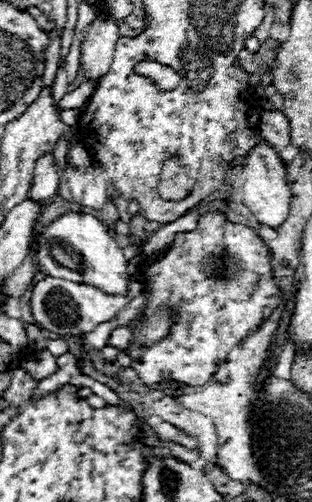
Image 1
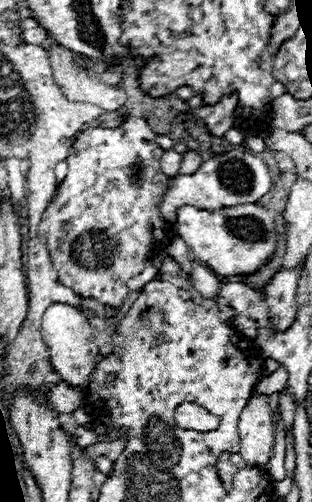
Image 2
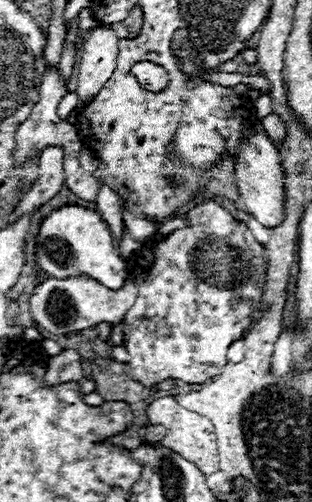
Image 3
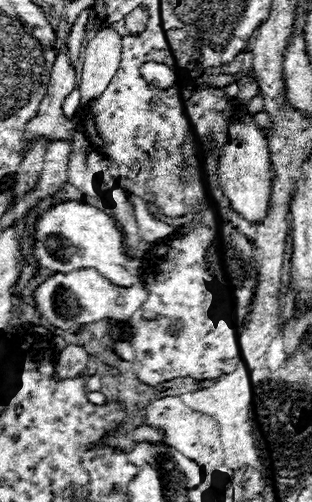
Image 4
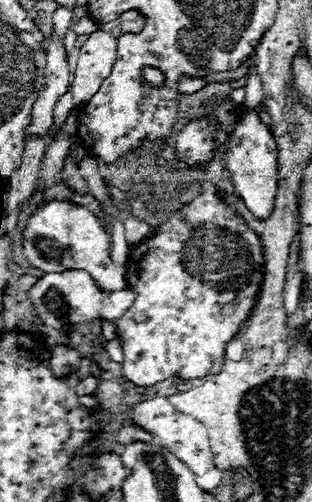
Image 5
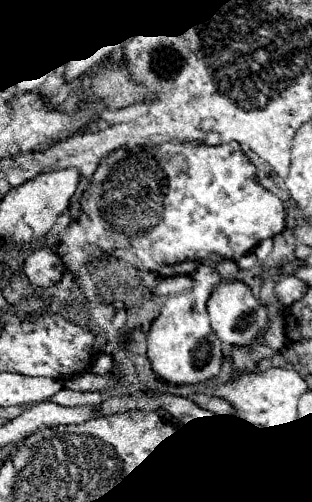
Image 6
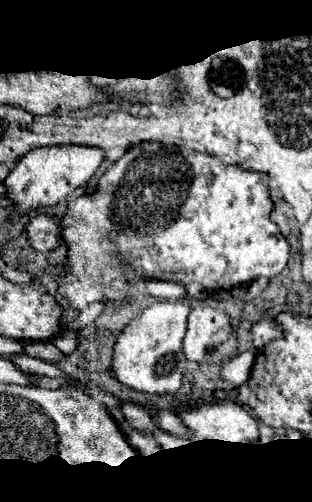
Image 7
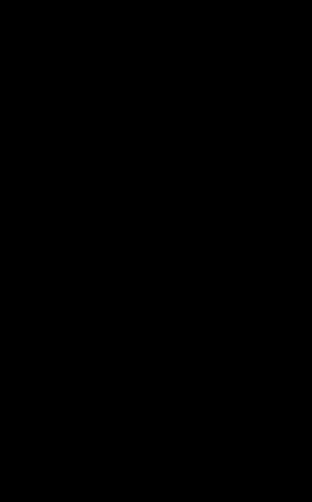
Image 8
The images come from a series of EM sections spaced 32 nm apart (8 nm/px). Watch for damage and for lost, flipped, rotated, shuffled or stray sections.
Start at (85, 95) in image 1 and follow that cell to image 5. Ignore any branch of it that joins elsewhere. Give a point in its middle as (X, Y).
(65, 107)

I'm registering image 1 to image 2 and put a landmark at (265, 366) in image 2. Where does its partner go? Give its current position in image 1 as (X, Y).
(75, 118)

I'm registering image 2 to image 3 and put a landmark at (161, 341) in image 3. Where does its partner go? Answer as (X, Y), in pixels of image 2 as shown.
(130, 161)

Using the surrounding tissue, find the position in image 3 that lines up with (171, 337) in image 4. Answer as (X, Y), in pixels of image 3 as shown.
(159, 339)

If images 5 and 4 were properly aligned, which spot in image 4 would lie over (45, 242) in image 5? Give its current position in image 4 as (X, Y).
(52, 241)

